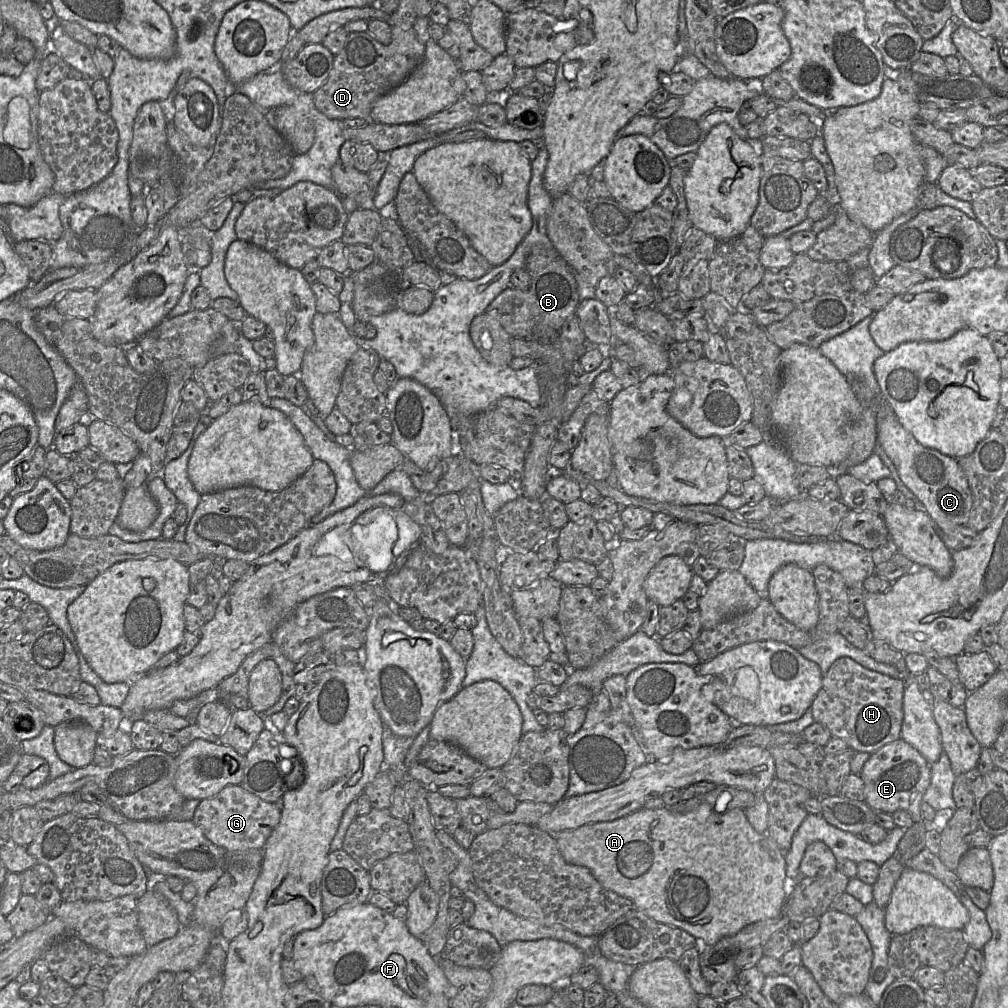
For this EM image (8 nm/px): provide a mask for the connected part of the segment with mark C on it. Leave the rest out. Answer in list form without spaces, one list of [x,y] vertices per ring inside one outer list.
[[[892,413],[878,424],[878,442],[894,463],[902,482],[914,493],[924,511],[942,530],[967,525],[973,505],[972,492],[958,459],[923,447]]]

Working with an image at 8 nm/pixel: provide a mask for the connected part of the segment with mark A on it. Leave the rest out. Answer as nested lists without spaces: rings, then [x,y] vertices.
[[[702,804],[698,809],[689,813],[679,813],[667,806],[642,808],[613,821],[586,824],[574,830],[565,830],[554,836],[558,849],[567,863],[588,868],[604,888],[630,899],[636,910],[658,922],[682,928],[695,938],[701,938],[708,945],[714,945],[723,937],[735,935],[749,924],[777,917],[787,898],[785,852],[767,833],[758,833],[749,823],[743,810],[739,808],[726,813],[717,813],[710,804]]]

